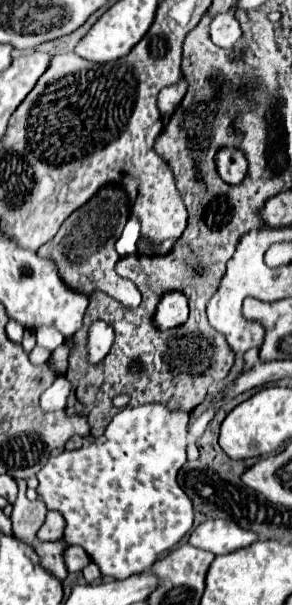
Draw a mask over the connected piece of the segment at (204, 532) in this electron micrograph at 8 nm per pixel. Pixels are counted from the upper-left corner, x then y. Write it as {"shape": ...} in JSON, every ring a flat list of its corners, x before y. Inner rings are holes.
{"shape":[[208,520,194,528,190,536,190,544,202,550,210,550,216,556,236,552,240,548,246,548,254,544,258,538,254,532,244,530,232,522,224,520]]}

